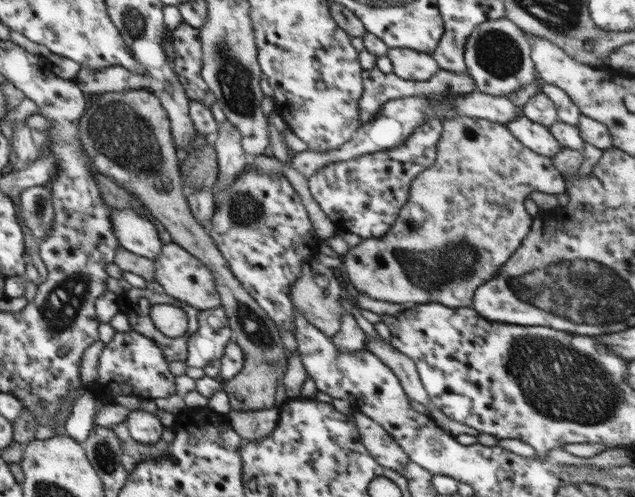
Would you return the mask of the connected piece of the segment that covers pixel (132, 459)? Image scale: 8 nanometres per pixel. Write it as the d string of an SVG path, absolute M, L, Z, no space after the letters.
M126 421L118 423L112 428L116 433L116 437L120 439L120 443L122 443L121 465L128 473L138 463L147 461L148 458L151 461L158 461L160 456L164 456L168 452L168 446L170 446L170 442L174 440L175 436L173 427L164 427L163 434L158 442L146 444L132 439Z

